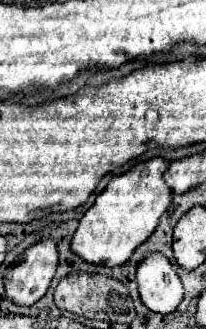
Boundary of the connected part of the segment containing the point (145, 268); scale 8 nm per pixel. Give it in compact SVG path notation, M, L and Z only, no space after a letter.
M150 253L136 265L136 281L142 303L154 313L176 311L184 297L182 281L162 253Z

